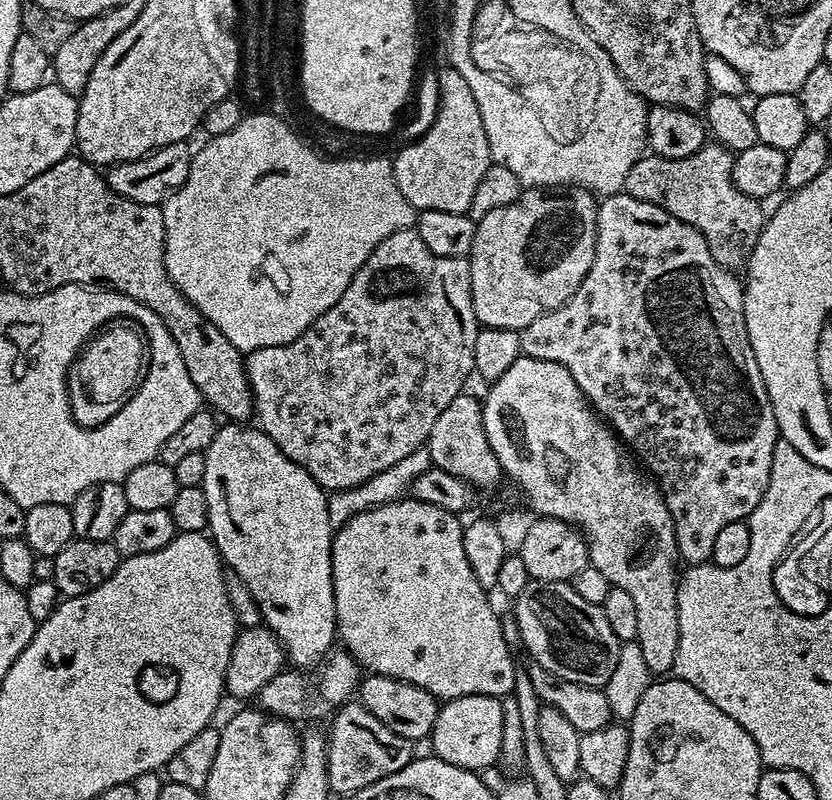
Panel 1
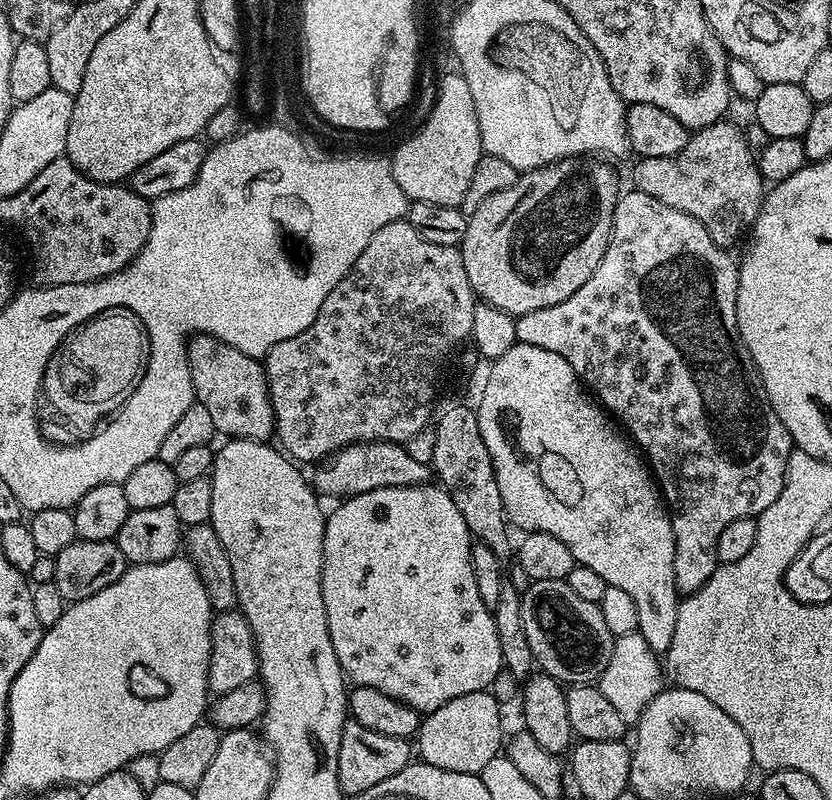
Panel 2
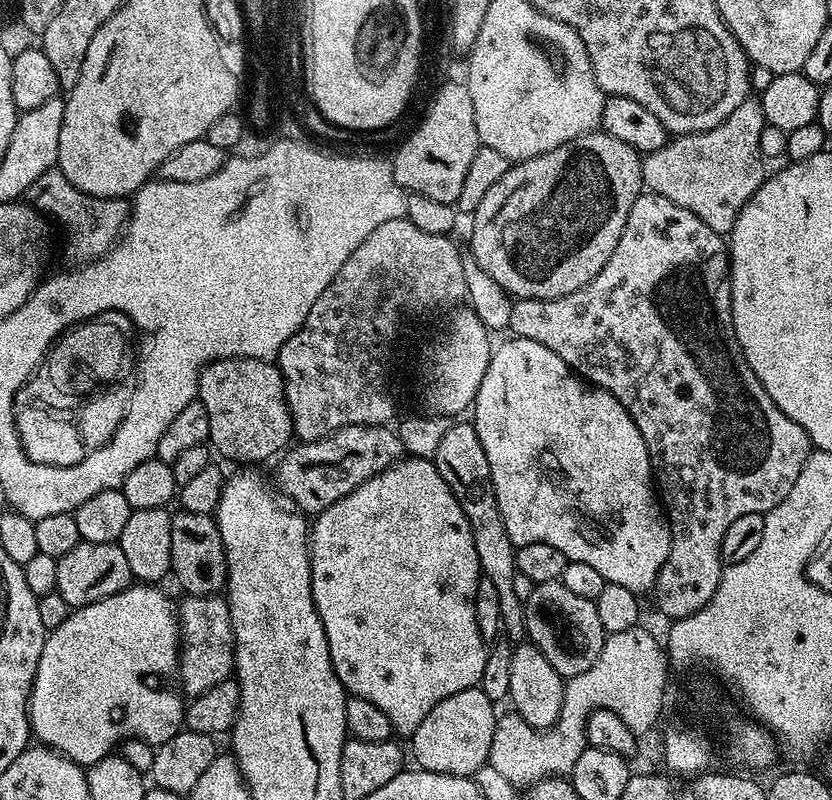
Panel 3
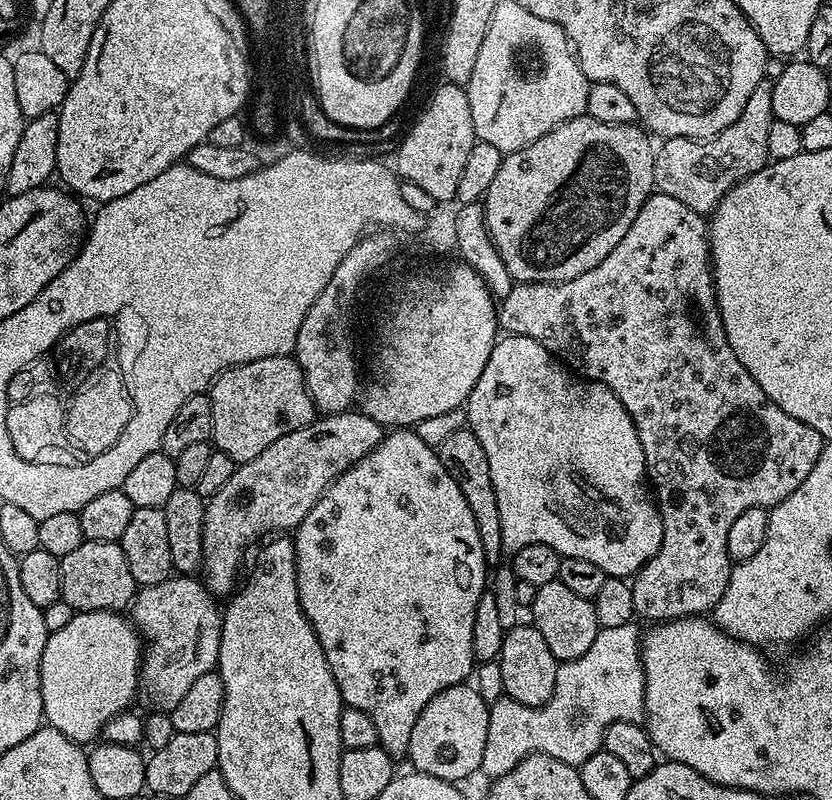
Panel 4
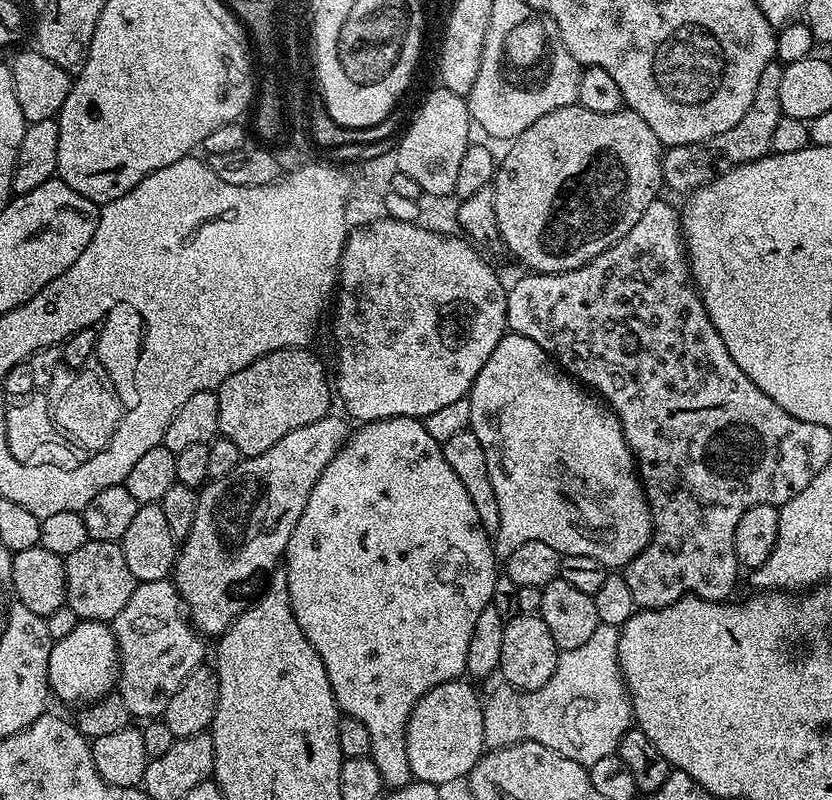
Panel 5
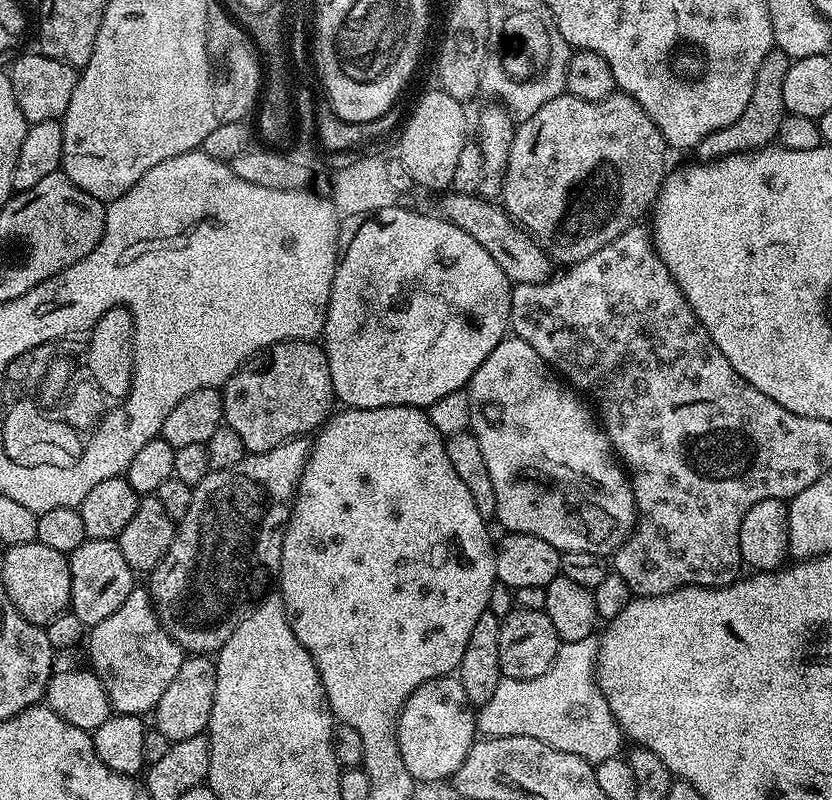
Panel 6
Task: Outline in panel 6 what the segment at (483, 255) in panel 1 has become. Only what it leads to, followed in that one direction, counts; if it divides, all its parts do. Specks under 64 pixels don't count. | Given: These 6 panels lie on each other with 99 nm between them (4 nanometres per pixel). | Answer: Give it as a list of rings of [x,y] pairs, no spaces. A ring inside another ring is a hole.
[[[561,94],[554,97],[550,102],[546,102],[546,106],[542,106],[531,118],[523,121],[517,127],[516,137],[510,146],[510,162],[507,170],[504,171],[502,181],[502,207],[521,228],[535,237],[540,247],[552,257],[553,261],[560,263],[561,260],[562,265],[571,266],[580,260],[590,258],[590,254],[594,254],[594,250],[602,250],[602,246],[614,242],[614,238],[618,238],[618,234],[622,234],[627,228],[633,227],[639,221],[636,219],[644,211],[645,215],[655,205],[656,196],[664,185],[666,175],[664,151],[666,151],[664,135],[660,133],[658,126],[650,118],[650,114],[646,114],[646,110],[642,110],[642,106],[638,106],[634,97],[613,94],[601,100],[583,100],[577,96]]]

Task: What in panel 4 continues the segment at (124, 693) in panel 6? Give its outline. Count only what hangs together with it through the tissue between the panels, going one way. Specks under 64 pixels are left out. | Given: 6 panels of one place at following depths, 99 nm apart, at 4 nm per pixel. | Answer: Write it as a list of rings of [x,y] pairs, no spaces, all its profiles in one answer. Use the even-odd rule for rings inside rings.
[[[173,574],[166,582],[137,591],[130,605],[130,620],[144,643],[138,696],[153,708],[153,713],[170,714],[182,702],[186,690],[219,665],[222,612],[215,603],[212,594],[192,574]]]

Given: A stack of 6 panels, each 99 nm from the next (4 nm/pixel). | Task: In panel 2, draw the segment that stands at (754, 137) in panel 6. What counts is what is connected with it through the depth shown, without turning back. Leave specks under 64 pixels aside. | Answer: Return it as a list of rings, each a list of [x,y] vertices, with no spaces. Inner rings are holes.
[[[725,118],[695,129],[676,156],[642,156],[632,168],[635,191],[650,194],[658,198],[658,202],[666,202],[666,206],[674,206],[674,210],[698,218],[716,245],[727,249],[745,239],[758,218],[766,195],[766,181],[760,175],[760,166],[745,129],[731,124],[730,120]]]

